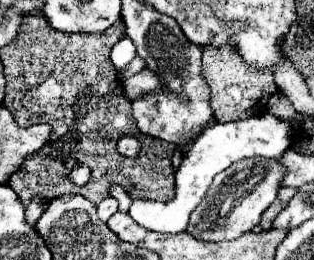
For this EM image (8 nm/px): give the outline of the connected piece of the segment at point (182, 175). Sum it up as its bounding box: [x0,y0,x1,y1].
[130,114,292,232]

